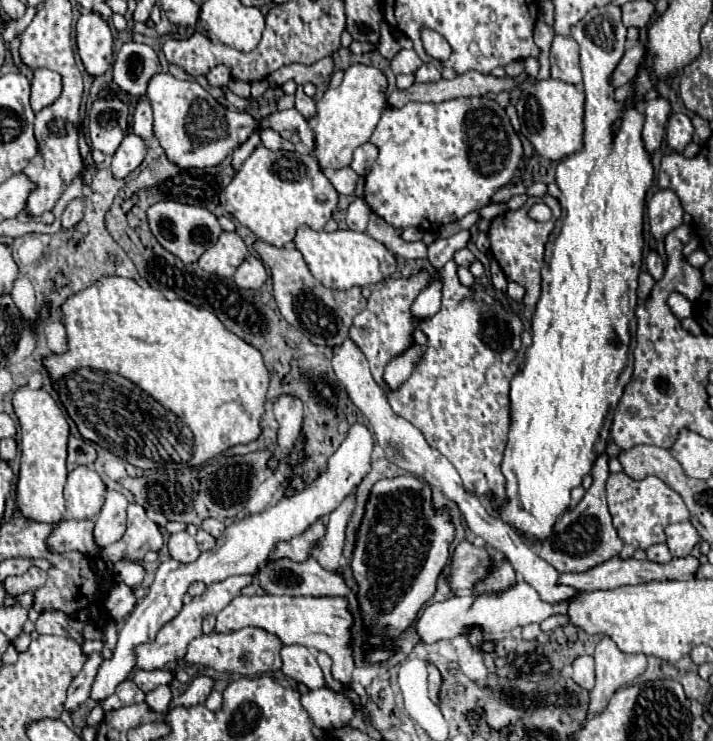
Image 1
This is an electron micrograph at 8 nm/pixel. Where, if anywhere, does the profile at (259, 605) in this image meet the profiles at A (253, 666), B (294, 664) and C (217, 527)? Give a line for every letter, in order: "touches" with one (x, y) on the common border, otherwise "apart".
A: touches (258, 628)
B: touches (302, 646)
C: apart

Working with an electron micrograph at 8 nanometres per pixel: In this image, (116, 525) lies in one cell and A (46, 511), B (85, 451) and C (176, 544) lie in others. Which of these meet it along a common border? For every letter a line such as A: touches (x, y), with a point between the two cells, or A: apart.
A: apart
B: apart
C: apart

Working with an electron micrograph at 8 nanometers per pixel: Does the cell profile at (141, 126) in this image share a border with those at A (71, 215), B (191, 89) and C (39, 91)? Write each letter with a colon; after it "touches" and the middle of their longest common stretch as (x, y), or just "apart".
A: apart
B: touches (153, 117)
C: apart

